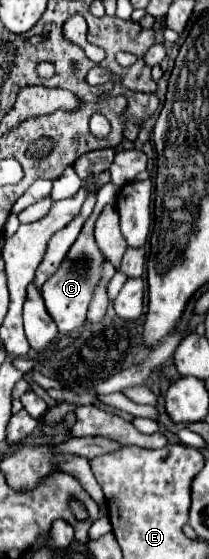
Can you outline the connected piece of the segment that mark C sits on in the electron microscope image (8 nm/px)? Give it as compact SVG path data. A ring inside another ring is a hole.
M112 182L104 185L98 192L98 202L96 208L92 212L92 216L88 218L88 222L84 224L78 240L72 244L72 248L68 250L68 258L64 258L64 262L60 264L60 268L56 270L56 274L52 274L52 278L48 278L42 286L42 298L46 302L46 310L52 316L52 320L58 326L58 334L66 336L76 332L80 326L84 326L86 322L86 312L88 312L88 304L94 296L94 288L98 286L100 278L102 278L102 264L106 262L104 254L100 254L100 248L96 246L94 240L94 222L100 214L100 210L117 199L120 188Z

